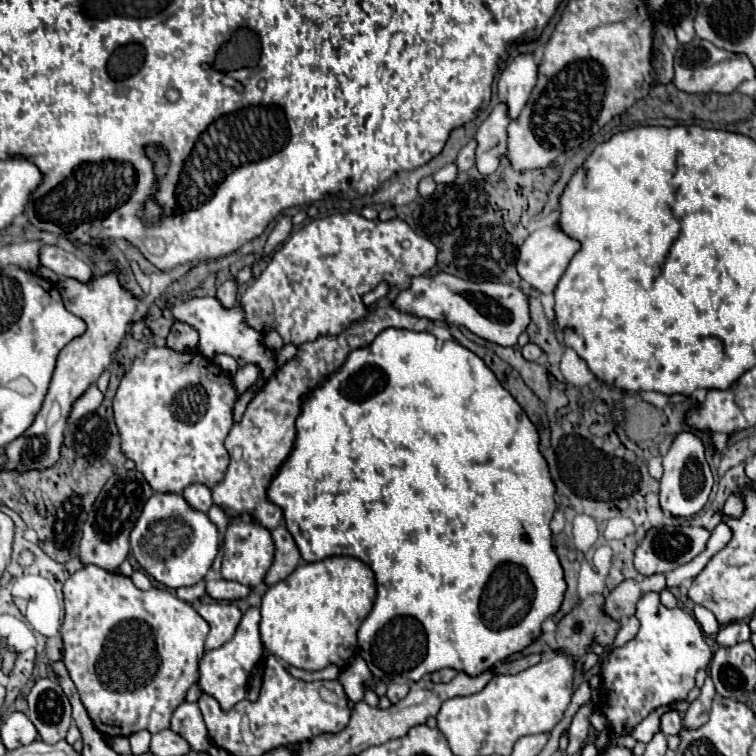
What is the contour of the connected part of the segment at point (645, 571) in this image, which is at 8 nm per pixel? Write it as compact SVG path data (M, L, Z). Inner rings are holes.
M677 524L677 526L659 526L651 528L645 536L645 540L637 546L635 550L635 570L643 576L653 576L653 574L667 574L675 570L677 566L683 566L697 558L709 540L711 532L701 526L689 526L689 524Z

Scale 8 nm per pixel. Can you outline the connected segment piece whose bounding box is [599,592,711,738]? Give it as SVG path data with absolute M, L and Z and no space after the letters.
M647 592L645 596L641 596L641 600L637 602L635 616L641 622L639 634L631 642L627 642L623 648L613 648L609 662L603 668L603 700L599 704L599 710L609 720L609 732L613 734L613 738L629 736L635 730L635 726L643 718L647 718L655 708L685 700L689 690L695 688L695 674L699 666L709 668L709 660L711 660L711 650L695 618L687 614L683 608L673 608L673 610L665 608L659 602L657 592Z

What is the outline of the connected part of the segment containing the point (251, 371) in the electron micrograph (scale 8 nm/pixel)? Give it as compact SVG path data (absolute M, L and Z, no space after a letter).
M247 364L245 368L239 368L237 374L235 374L235 390L237 390L237 394L239 394L239 396L245 394L245 392L257 382L257 378L259 378L257 366Z

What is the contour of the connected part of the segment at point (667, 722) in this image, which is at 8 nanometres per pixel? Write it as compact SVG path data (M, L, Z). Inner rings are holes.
M671 710L661 716L661 732L665 736L669 734L679 734L681 732L681 716L677 710Z

